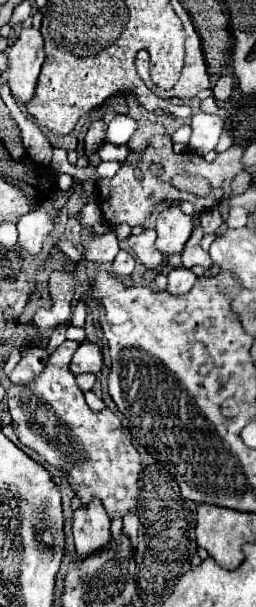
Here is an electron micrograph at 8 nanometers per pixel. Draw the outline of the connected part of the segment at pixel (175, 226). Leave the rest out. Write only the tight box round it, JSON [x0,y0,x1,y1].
[155,206,193,256]

